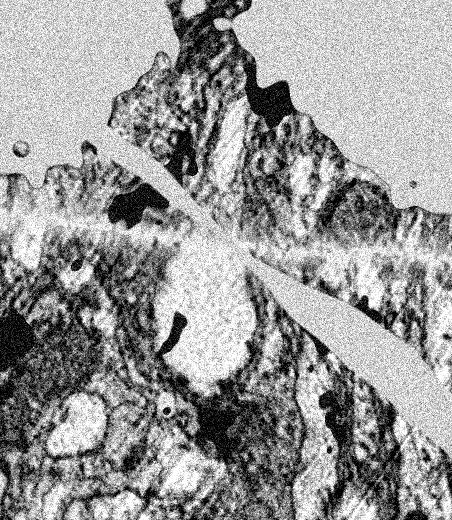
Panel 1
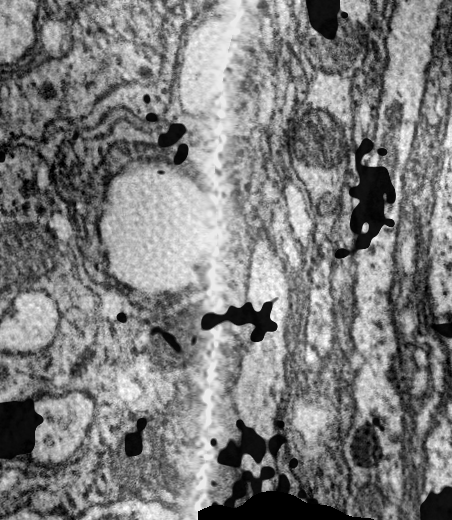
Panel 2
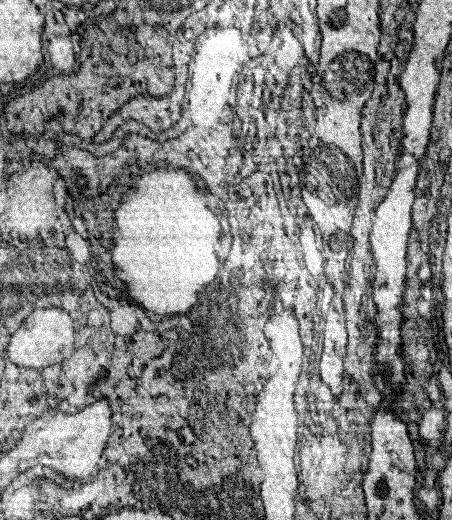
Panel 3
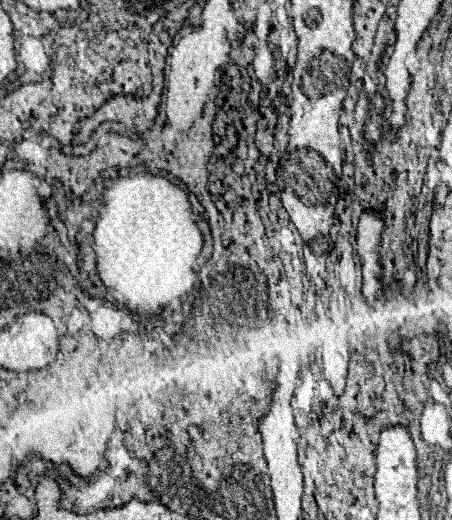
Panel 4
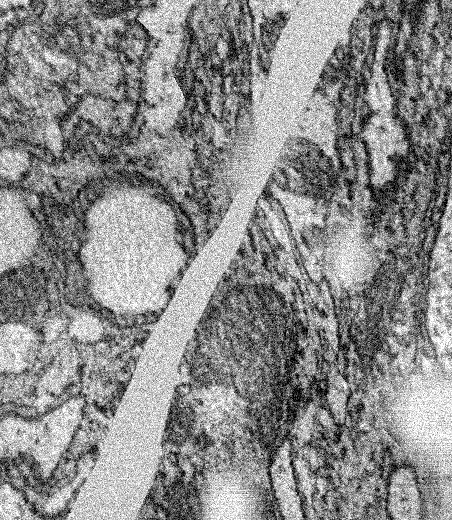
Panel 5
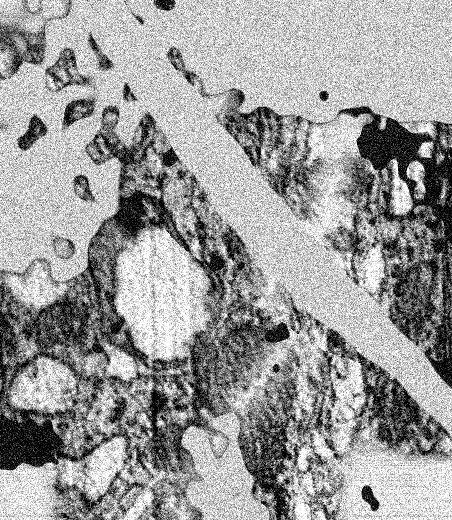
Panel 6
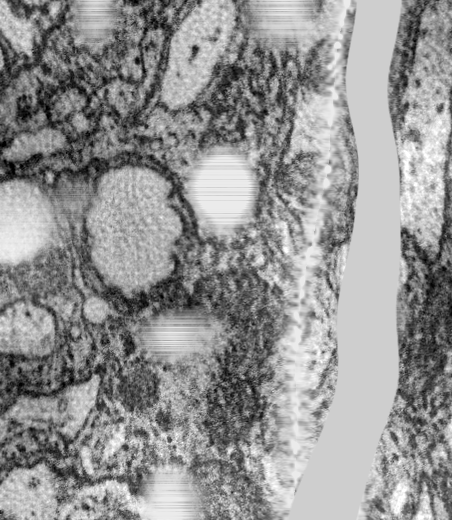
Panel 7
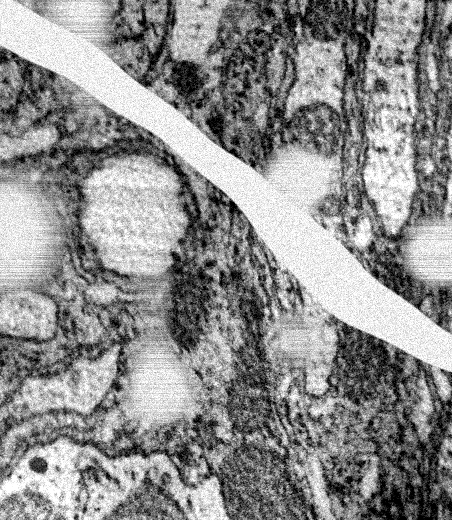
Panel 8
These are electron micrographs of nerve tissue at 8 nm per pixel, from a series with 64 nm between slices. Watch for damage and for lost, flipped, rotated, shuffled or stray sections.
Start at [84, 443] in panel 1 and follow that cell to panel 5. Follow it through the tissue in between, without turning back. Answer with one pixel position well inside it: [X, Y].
[9, 349]

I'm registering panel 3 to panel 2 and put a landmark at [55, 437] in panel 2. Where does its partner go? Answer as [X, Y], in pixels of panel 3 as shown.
[69, 459]

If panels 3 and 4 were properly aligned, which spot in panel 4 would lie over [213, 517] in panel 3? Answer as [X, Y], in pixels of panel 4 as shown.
[218, 518]

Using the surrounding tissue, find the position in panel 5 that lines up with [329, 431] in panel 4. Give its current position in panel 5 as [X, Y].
[330, 459]

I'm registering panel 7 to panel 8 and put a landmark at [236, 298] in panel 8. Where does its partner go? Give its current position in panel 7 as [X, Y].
[242, 306]

